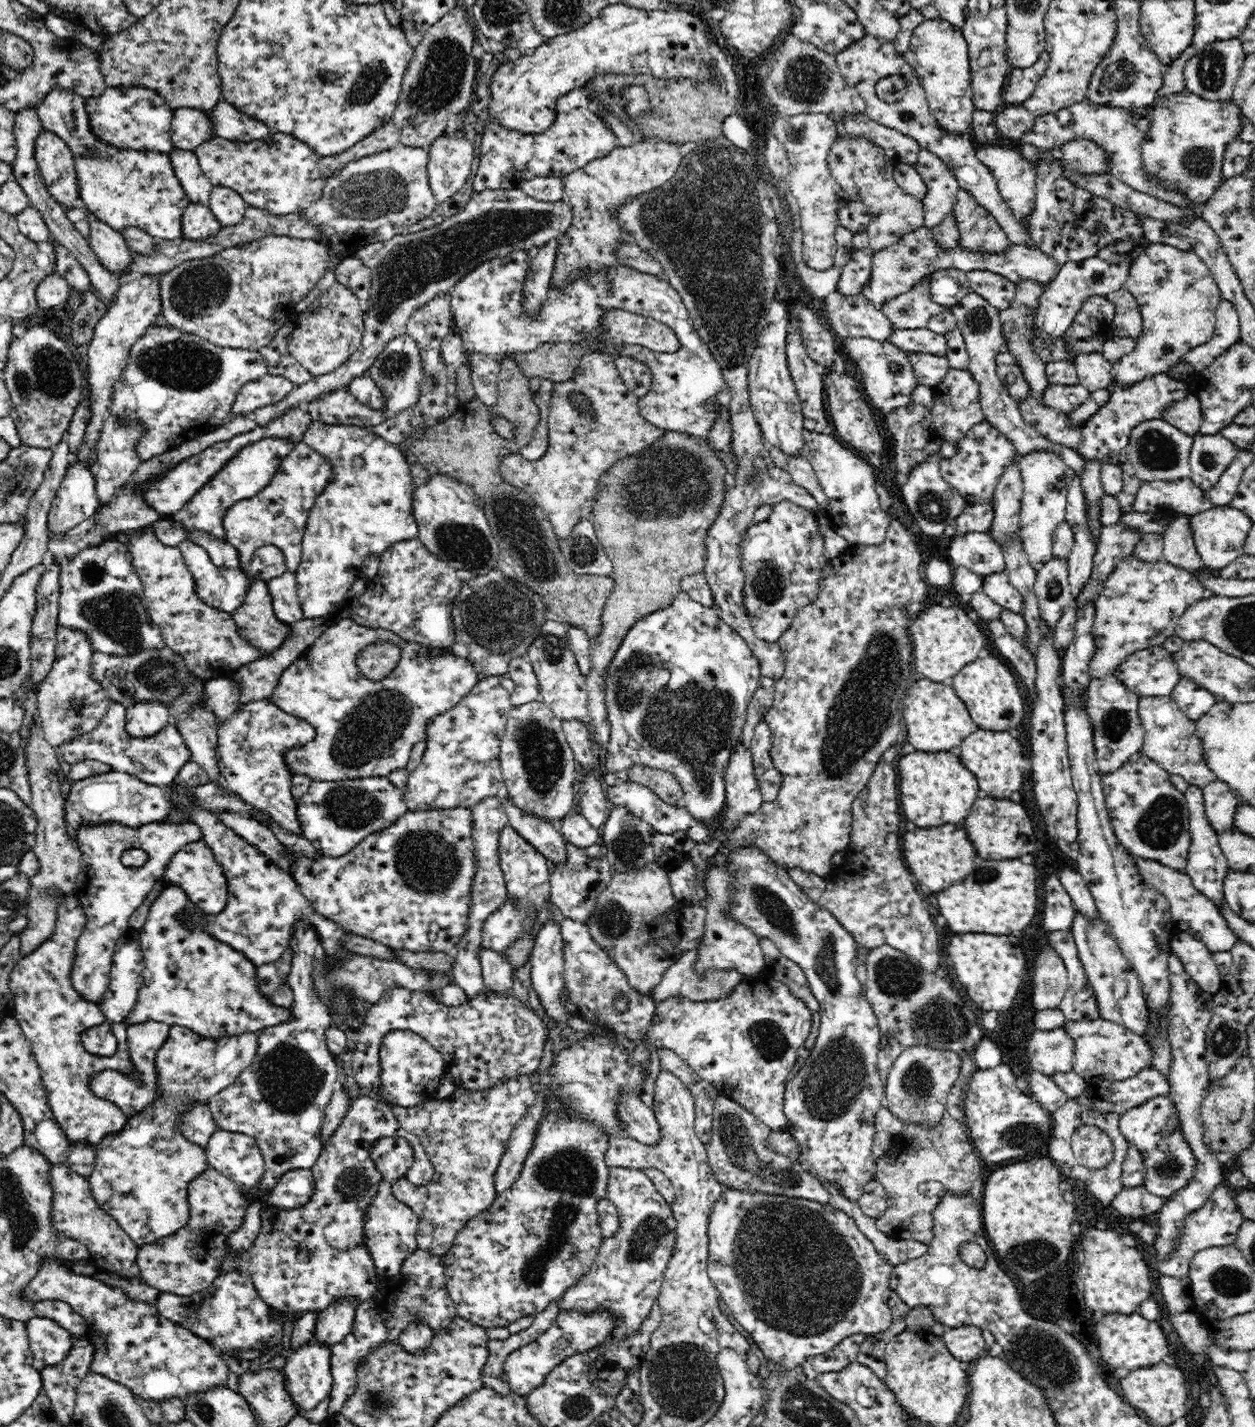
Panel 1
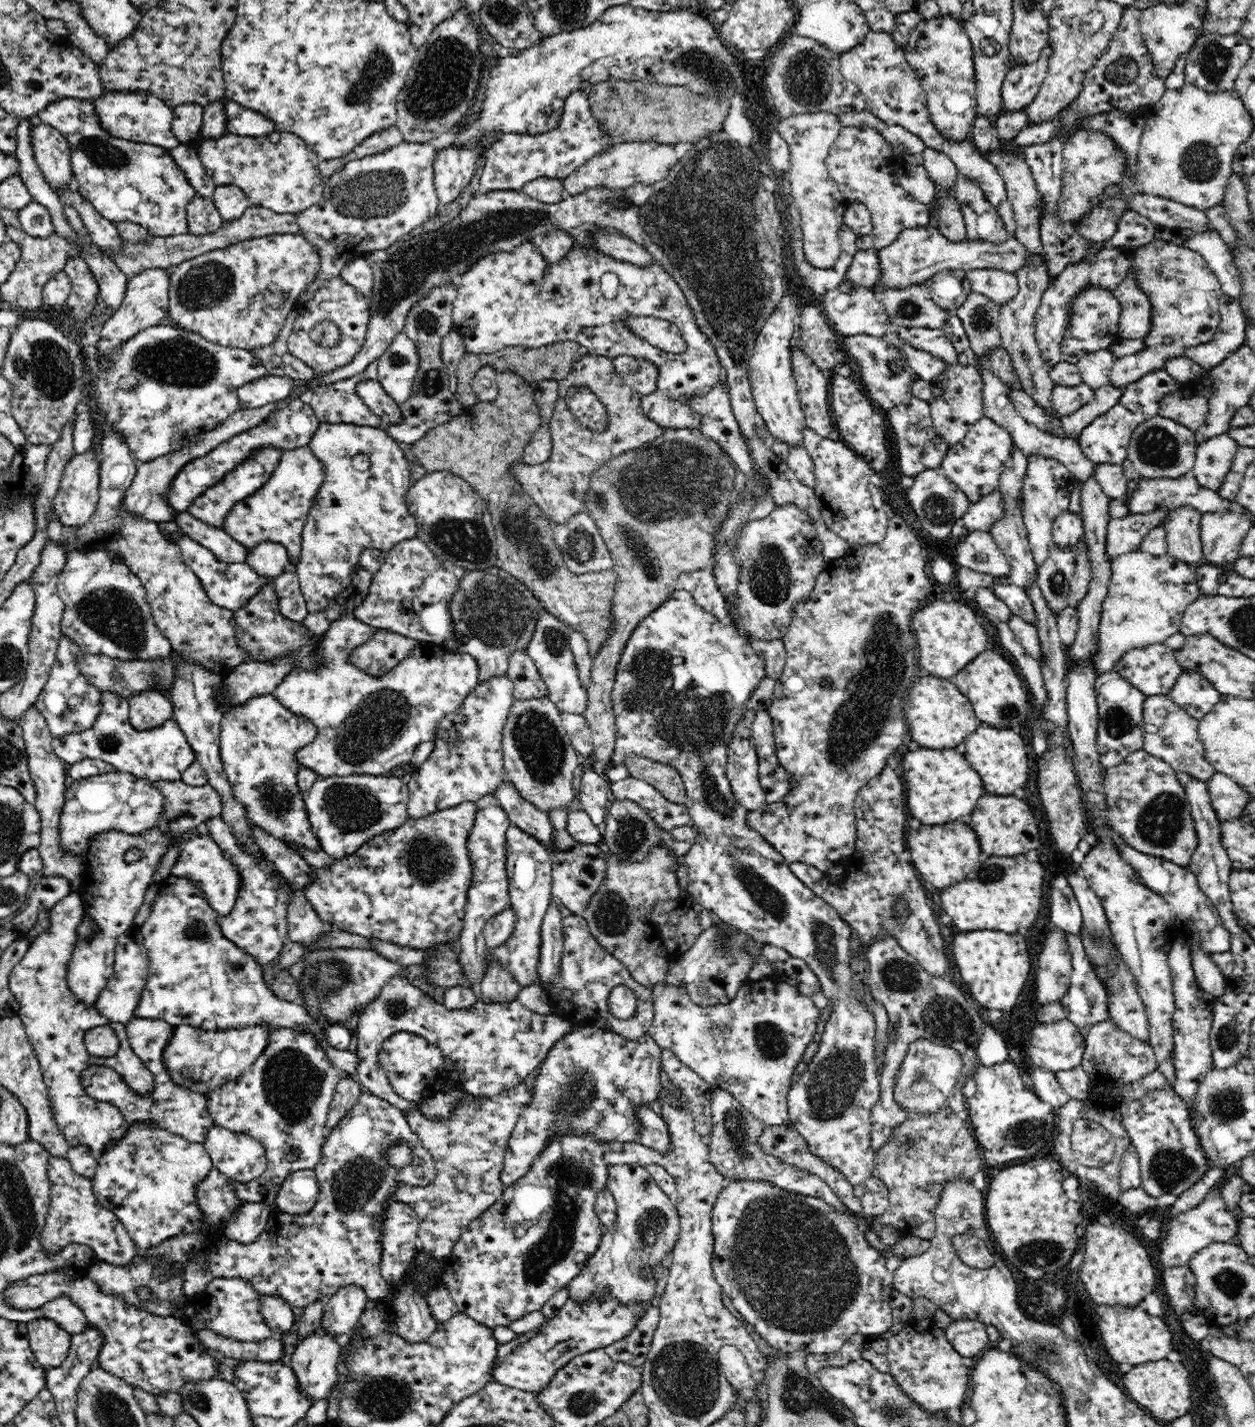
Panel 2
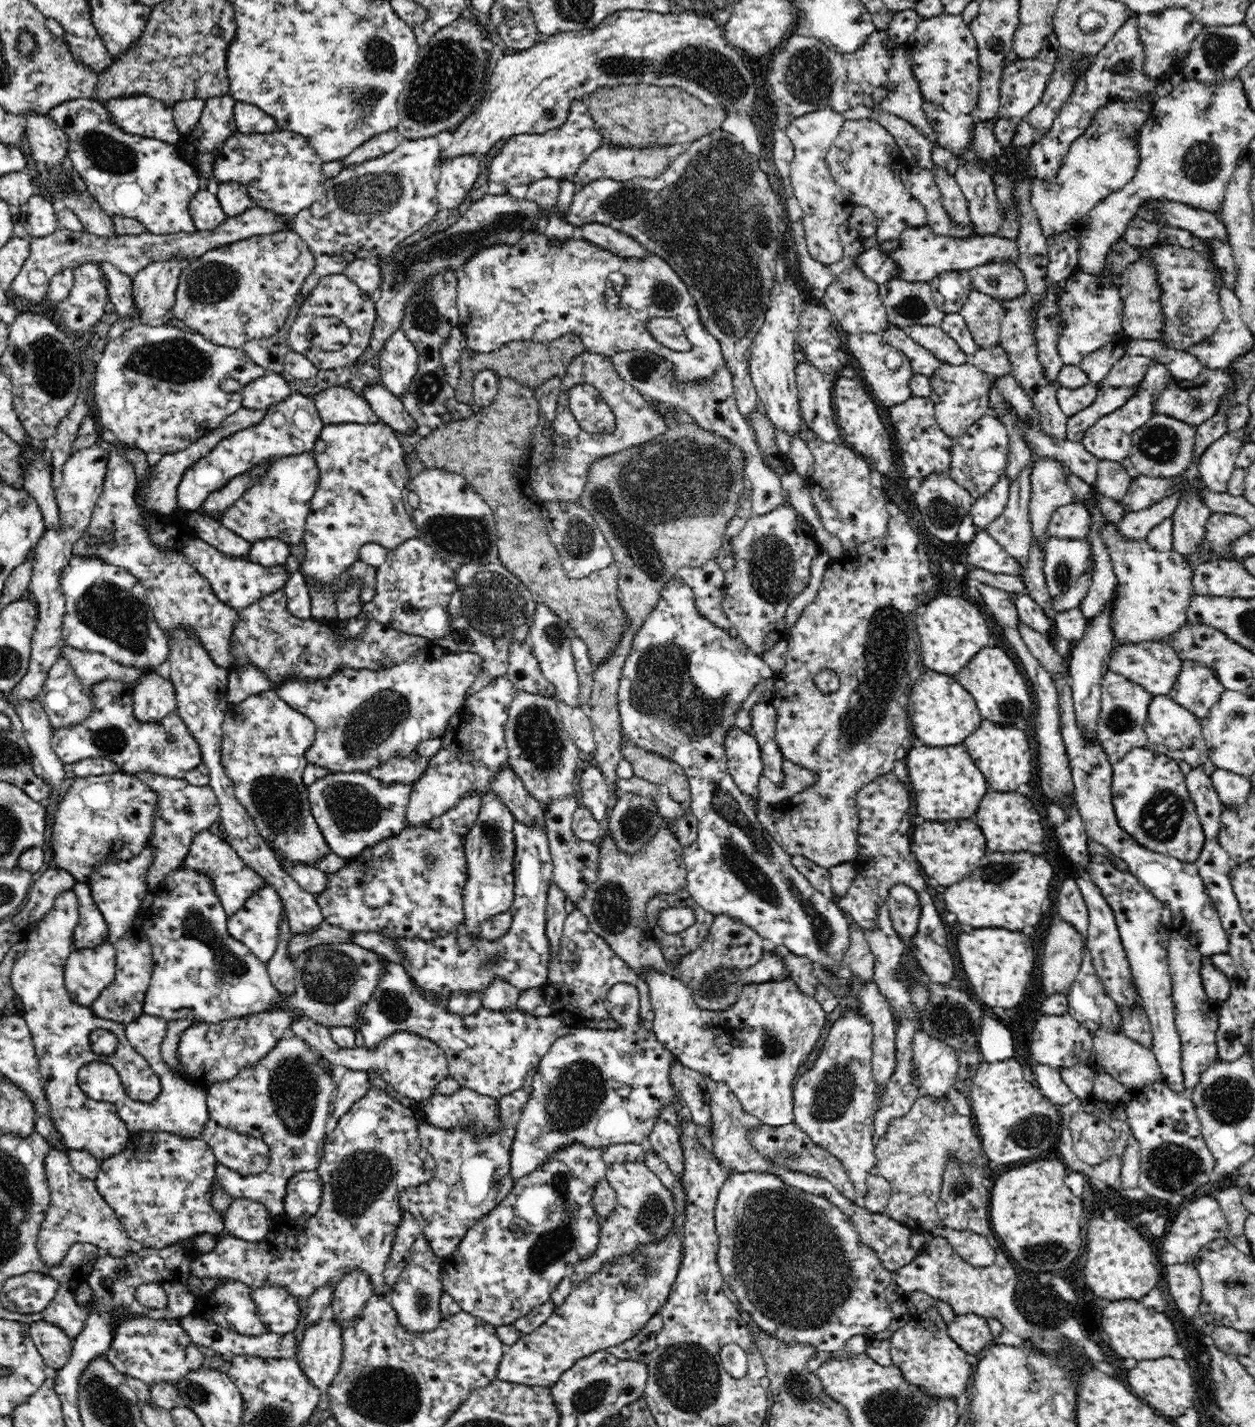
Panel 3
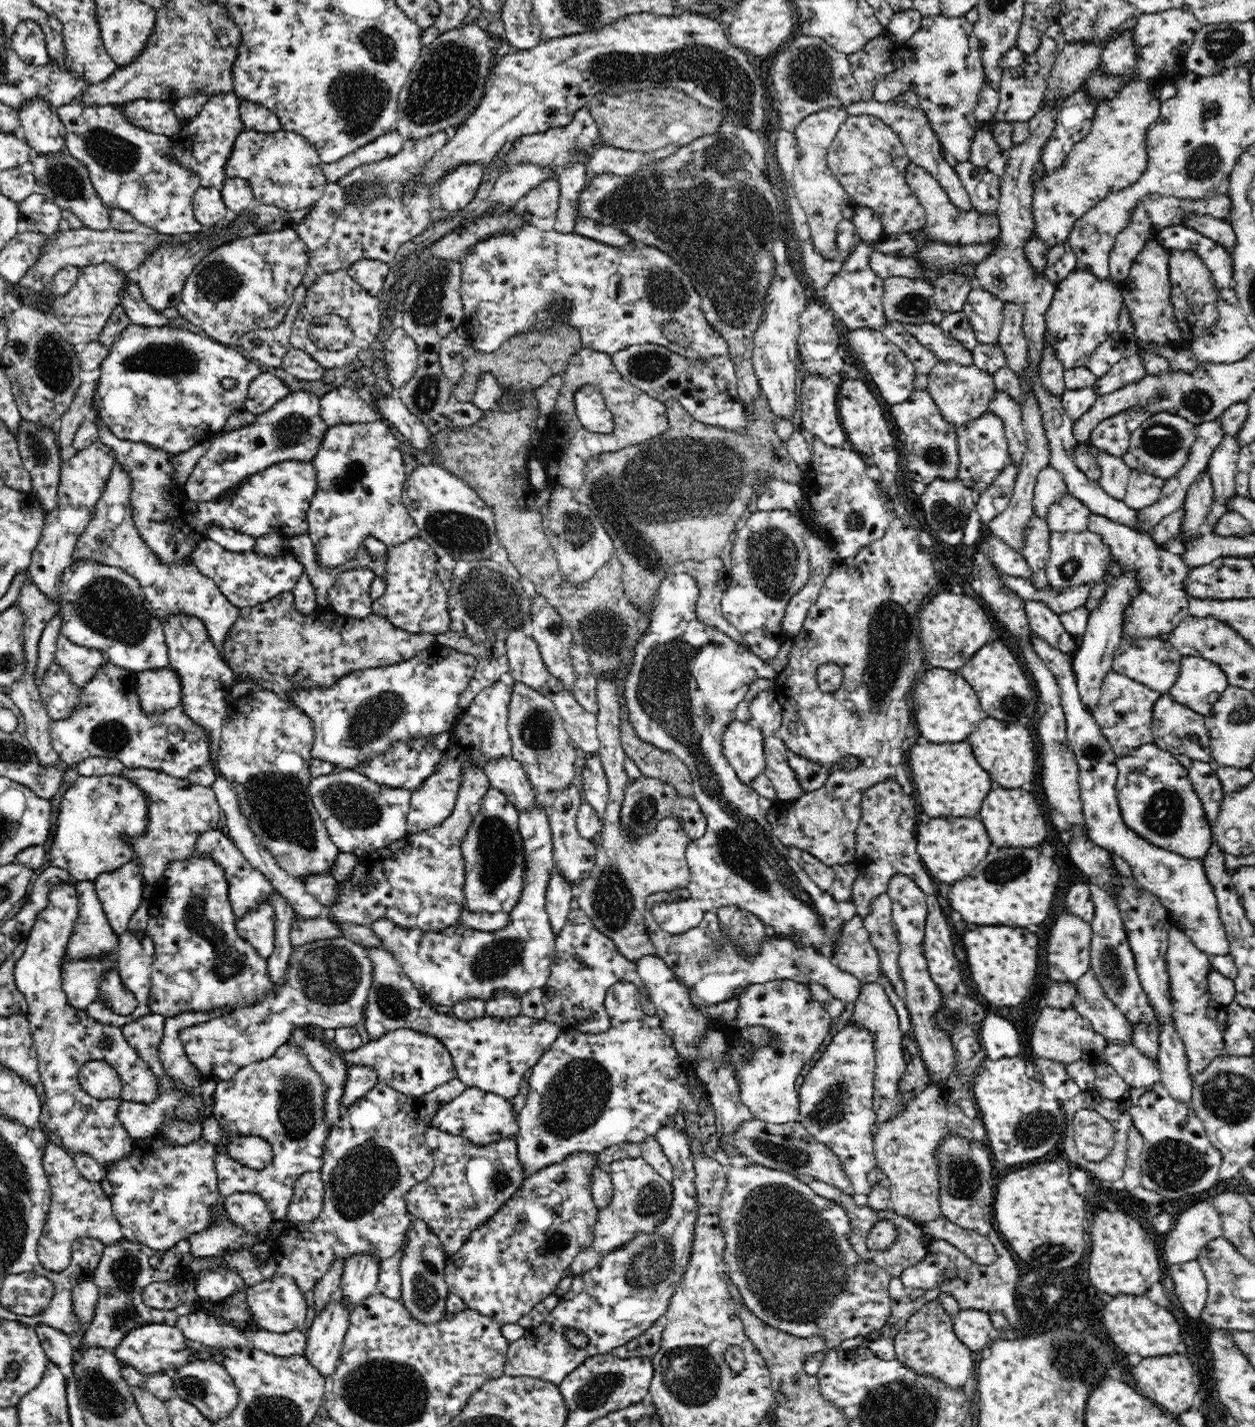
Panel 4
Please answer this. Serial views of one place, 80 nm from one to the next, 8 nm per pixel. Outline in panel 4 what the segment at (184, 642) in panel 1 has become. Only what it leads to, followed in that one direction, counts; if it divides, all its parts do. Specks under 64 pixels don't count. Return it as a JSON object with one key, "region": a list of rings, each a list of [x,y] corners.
{"region":[[[116,460],[104,492],[93,510],[90,523],[77,540],[72,556],[73,562],[89,560],[123,568],[130,576],[138,579],[144,589],[145,597],[150,601],[161,623],[166,616],[172,614],[199,618],[204,623],[213,645],[219,650],[219,655],[224,658],[223,642],[232,624],[236,622],[240,608],[230,604],[227,597],[220,592],[215,580],[204,576],[194,565],[164,566],[160,563],[156,553],[144,542],[142,535],[136,529],[130,492],[132,492],[132,479],[129,478],[128,471],[124,470]]]}

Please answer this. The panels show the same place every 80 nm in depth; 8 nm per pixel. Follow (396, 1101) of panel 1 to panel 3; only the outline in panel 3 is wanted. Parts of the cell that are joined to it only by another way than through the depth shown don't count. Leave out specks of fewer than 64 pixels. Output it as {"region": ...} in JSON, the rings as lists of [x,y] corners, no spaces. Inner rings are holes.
{"region":[[[189,866],[173,869],[172,872],[164,876],[164,880],[161,880],[160,884],[149,889],[143,899],[142,909],[143,913],[139,913],[139,916],[143,919],[143,923],[140,927],[145,932],[148,942],[150,943],[153,958],[151,982],[147,990],[143,1014],[164,1017],[164,1020],[167,1021],[180,1020],[183,1017],[184,1020],[194,1019],[195,1022],[205,1022],[208,1024],[210,1021],[232,1020],[238,1016],[270,1010],[272,1006],[276,1006],[276,1004],[280,1002],[279,998],[281,997],[281,992],[272,984],[267,971],[267,965],[260,960],[259,957],[254,956],[250,948],[242,944],[239,940],[236,940],[227,928],[227,918],[229,916],[227,915],[226,909],[223,908],[222,899],[220,899],[218,893],[216,893],[214,877],[212,877],[209,872],[201,872],[201,870],[195,870],[195,868],[189,868]],[[300,1018],[292,1024],[290,1033],[306,1041],[314,1051],[326,1057],[339,1071],[362,1070],[376,1071],[388,1085],[405,1098],[423,1101],[434,1096],[435,1088],[449,1077],[449,1066],[445,1052],[428,1038],[411,1032],[395,1032],[379,1042],[376,1048],[354,1047],[340,1048],[333,1041],[328,1027],[312,1022],[312,1019]]]}

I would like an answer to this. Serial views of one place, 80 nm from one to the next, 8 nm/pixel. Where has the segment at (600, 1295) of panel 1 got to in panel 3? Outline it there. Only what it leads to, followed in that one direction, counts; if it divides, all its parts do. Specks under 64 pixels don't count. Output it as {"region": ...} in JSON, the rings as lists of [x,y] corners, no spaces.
{"region":[[[644,1162],[612,1163],[606,1168],[604,1177],[614,1189],[616,1205],[612,1214],[602,1219],[596,1251],[576,1262],[571,1278],[573,1283],[584,1282],[590,1274],[598,1272],[606,1261],[613,1261],[616,1257],[629,1253],[640,1244],[662,1240],[672,1230],[676,1218],[672,1191],[662,1185],[656,1173],[652,1172]]]}

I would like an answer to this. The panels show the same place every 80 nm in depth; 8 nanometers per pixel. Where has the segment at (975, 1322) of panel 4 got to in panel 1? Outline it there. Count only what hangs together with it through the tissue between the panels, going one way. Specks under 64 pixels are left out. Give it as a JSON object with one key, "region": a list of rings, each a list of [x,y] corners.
{"region":[[[964,1324],[946,1328],[942,1336],[948,1351],[960,1362],[973,1363],[987,1351],[982,1329],[978,1325]]]}

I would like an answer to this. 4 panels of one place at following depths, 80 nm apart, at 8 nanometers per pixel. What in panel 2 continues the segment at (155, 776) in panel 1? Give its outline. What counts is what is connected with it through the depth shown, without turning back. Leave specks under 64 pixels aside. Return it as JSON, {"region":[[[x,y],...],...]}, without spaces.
{"region":[[[109,690],[102,691],[100,708],[92,729],[69,733],[55,741],[53,752],[58,759],[70,765],[85,759],[102,760],[113,765],[115,771],[128,772],[151,783],[181,780],[184,770],[196,762],[192,746],[174,718],[159,728],[136,729],[129,719],[129,701]]]}

